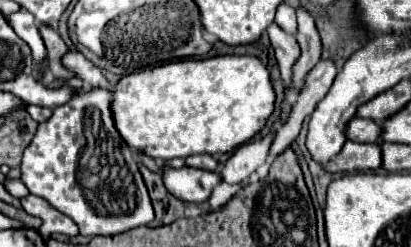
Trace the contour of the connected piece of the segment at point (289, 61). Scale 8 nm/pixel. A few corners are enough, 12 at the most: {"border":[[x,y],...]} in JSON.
{"border":[[276,23],[266,29],[276,51],[286,87],[292,85],[292,67],[300,57],[294,35]]}

